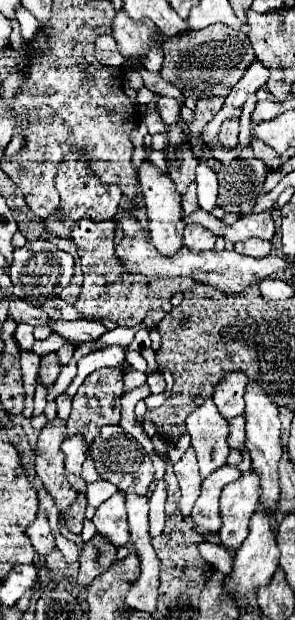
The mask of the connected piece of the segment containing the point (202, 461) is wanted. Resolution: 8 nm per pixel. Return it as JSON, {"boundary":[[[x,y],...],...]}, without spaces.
{"boundary":[[[205,401],[187,417],[187,431],[191,435],[191,447],[197,453],[201,479],[209,477],[215,467],[223,467],[229,457],[229,423],[221,417],[213,401]]]}

